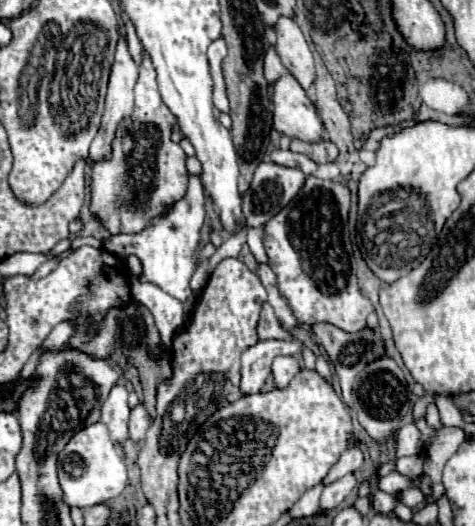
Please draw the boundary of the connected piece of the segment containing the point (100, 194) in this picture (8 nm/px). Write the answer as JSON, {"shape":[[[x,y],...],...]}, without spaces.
{"shape":[[[148,56],[142,58],[134,94],[134,114],[118,126],[120,134],[116,132],[116,140],[112,142],[112,158],[92,166],[90,210],[112,234],[140,232],[150,218],[162,214],[172,202],[184,196],[188,180],[188,170],[184,166],[186,154],[170,140],[172,124],[176,120],[160,98],[156,72]]]}

